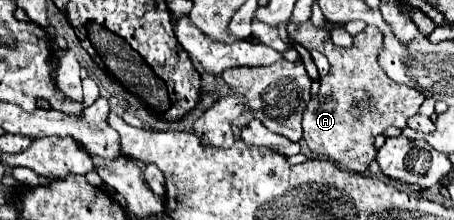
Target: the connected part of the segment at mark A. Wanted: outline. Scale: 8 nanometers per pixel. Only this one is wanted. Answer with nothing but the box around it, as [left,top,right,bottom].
[286,22,424,172]

